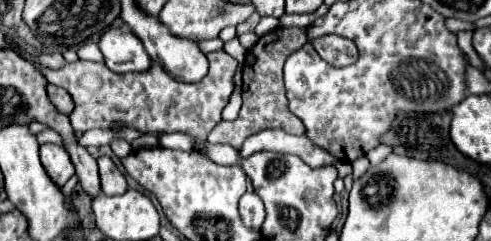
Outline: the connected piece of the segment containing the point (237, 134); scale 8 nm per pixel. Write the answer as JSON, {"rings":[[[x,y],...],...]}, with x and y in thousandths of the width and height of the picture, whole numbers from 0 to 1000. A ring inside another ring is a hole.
{"rings":[[[564,116],[523,166],[523,183],[503,207],[495,266],[495,440],[475,506],[446,506],[430,556],[426,598],[466,598],[479,622],[491,622],[499,573],[523,556],[540,531],[572,531],[589,556],[617,556],[617,506],[585,448],[580,365],[576,365],[576,257],[580,241],[629,174],[621,116]]]}

